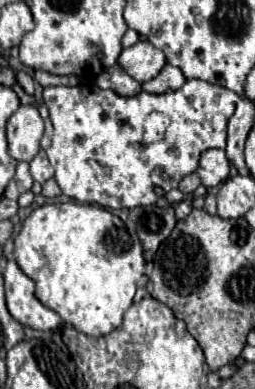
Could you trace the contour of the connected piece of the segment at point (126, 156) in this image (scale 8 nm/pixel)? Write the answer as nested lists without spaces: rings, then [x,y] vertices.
[[[191,79],[181,89],[153,95],[141,91],[133,97],[121,97],[115,91],[103,91],[97,85],[77,87],[47,87],[43,101],[53,123],[53,139],[47,157],[55,167],[55,181],[63,195],[79,203],[97,203],[105,209],[133,209],[139,205],[153,205],[157,189],[171,191],[179,181],[193,173],[199,165],[199,155],[207,149],[225,149],[227,121],[235,111],[239,95],[207,81]]]

